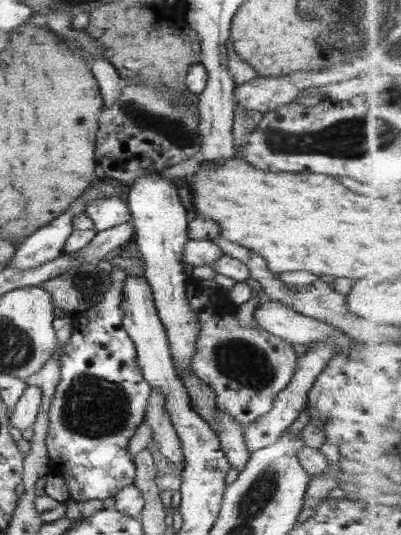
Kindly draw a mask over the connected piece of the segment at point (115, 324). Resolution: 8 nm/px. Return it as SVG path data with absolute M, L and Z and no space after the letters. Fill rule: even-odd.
M109 267L109 276L111 278L112 288L107 290L103 301L95 304L95 306L89 307L89 310L73 315L73 332L69 336L69 342L63 346L63 354L59 356L59 361L61 361L61 380L59 380L55 392L53 392L53 400L49 402L51 406L49 406L49 430L47 430L47 438L45 438L46 449L48 450L48 455L55 460L53 472L63 476L63 480L65 480L69 487L69 497L79 504L82 504L86 500L105 500L105 498L111 498L115 496L115 493L119 492L119 489L133 485L136 468L133 454L129 453L127 444L129 444L129 440L136 433L136 428L143 423L147 408L147 398L151 394L151 386L143 379L138 366L134 342L129 338L122 323L121 294L123 294L123 291L121 290L123 290L123 284L125 284L127 274L121 268Z

